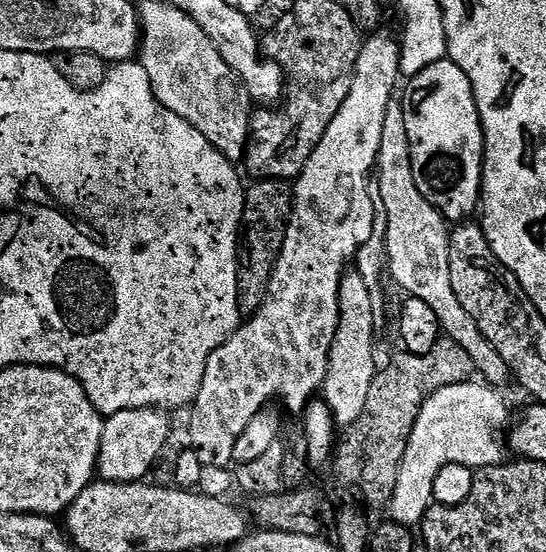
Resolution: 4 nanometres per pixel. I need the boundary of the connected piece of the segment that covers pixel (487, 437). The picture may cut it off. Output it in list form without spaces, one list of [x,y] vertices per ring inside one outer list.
[[[472,380],[449,384],[449,388],[441,388],[425,400],[421,412],[417,412],[417,424],[413,424],[409,444],[405,446],[401,472],[397,472],[397,488],[393,490],[389,507],[390,521],[418,527],[435,502],[433,484],[437,481],[437,472],[449,464],[468,466],[473,471],[503,465],[505,442],[499,439],[499,430],[508,429],[503,393],[502,389]]]

